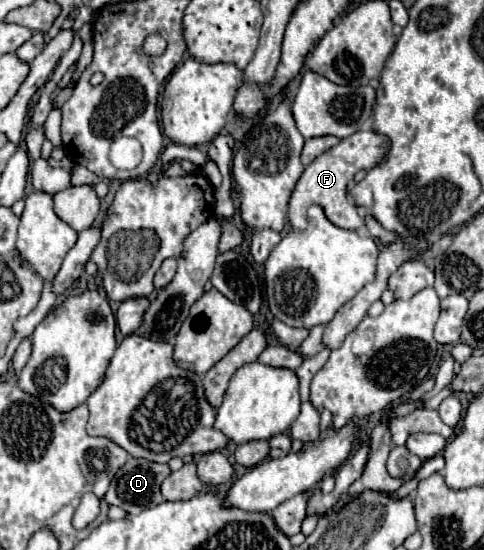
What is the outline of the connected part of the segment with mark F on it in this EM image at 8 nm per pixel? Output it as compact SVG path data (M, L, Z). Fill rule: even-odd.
M355 132L347 138L343 138L335 148L327 150L323 156L315 158L305 172L301 174L301 178L295 184L295 190L291 194L289 200L289 222L295 230L303 230L305 222L307 222L307 208L311 204L319 204L325 212L325 216L339 228L347 228L347 230L361 230L365 226L363 218L357 212L357 206L353 202L347 202L347 184L353 180L353 176L365 168L371 170L373 166L377 166L385 154L389 150L389 138L383 134L375 134L371 132Z

